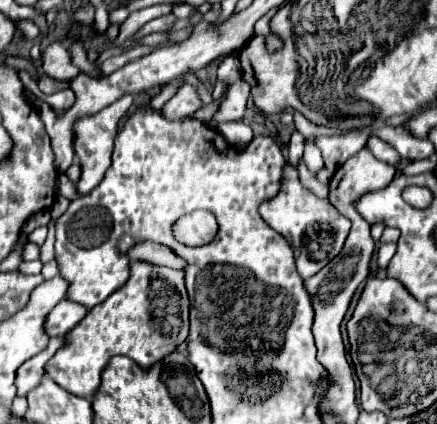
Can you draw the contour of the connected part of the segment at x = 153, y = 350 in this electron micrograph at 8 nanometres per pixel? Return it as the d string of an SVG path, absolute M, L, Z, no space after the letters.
M136 261L130 267L130 279L114 291L104 303L92 307L88 315L68 333L68 345L60 349L46 365L48 377L66 391L90 399L100 387L100 373L114 355L136 361L142 369L150 369L162 361L188 337L188 293L184 273L168 267L156 267Z

